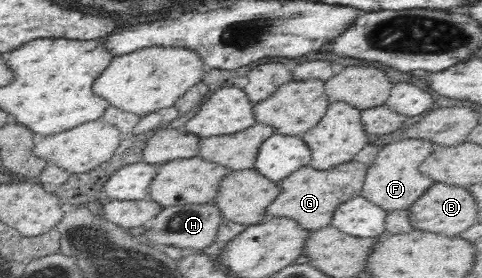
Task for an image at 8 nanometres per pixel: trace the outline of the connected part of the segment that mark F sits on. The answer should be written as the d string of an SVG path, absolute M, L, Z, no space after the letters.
M409 137L399 138L379 148L375 161L367 170L362 196L383 210L408 210L435 183L433 179L423 175L419 168L437 148L437 144L426 138Z

